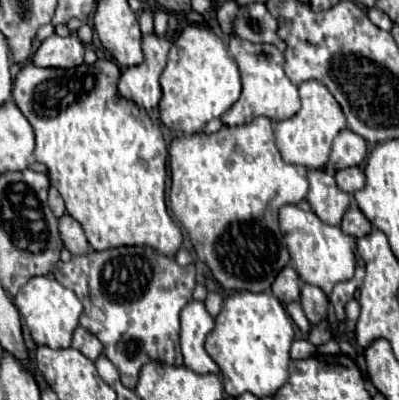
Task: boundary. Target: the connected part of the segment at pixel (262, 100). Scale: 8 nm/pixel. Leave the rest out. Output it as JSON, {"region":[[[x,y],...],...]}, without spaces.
{"region":[[[232,35],[228,53],[238,63],[240,77],[242,77],[242,95],[220,117],[224,125],[230,125],[230,127],[244,125],[260,115],[264,115],[272,121],[284,121],[284,119],[290,119],[300,109],[298,87],[284,75],[284,53],[276,45],[252,43],[252,41],[244,41],[244,39]]]}

